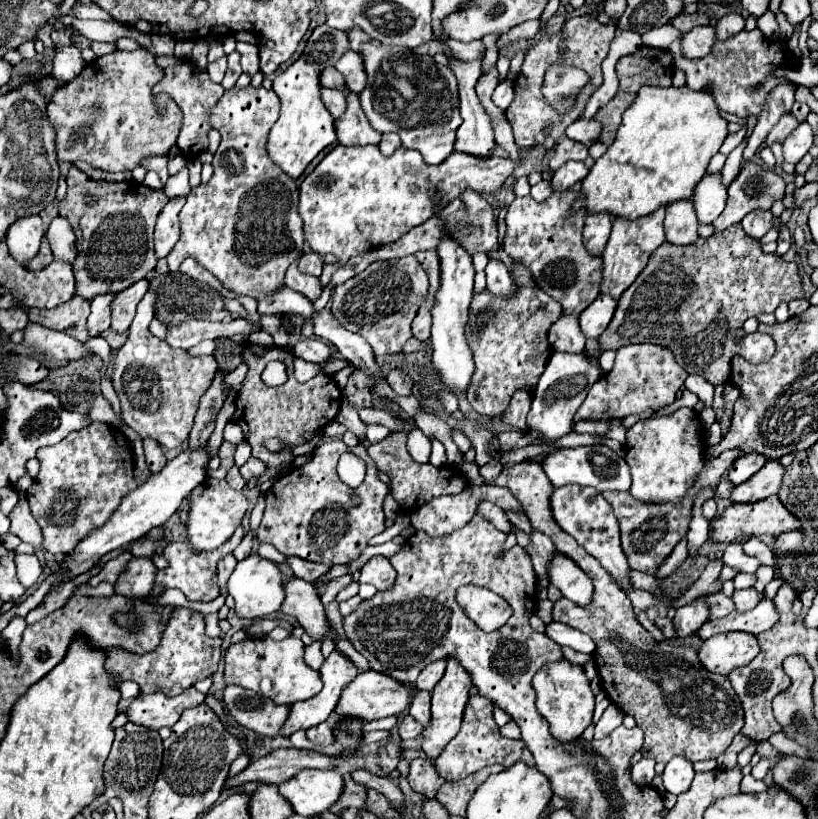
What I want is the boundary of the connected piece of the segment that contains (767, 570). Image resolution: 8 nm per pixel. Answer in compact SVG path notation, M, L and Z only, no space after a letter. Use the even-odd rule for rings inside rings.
M761 565L756 571L757 581L754 585L758 592L763 592L767 585L774 577L774 570L770 566Z

